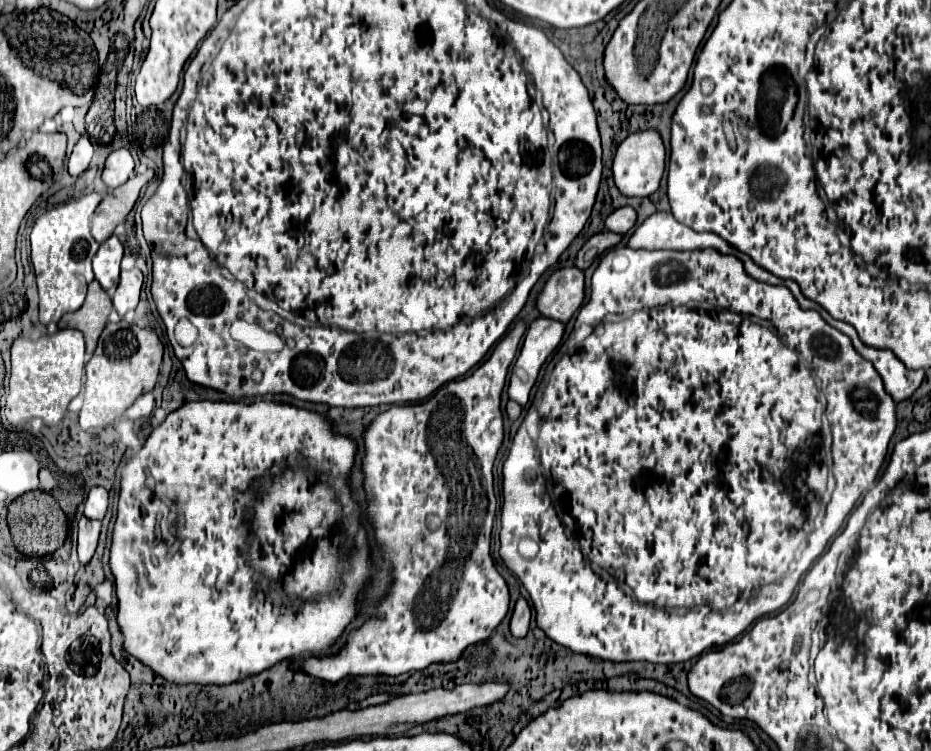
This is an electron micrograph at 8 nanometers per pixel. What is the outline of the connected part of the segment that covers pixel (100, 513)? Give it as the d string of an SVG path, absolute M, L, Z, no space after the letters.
M92 488L84 504L84 516L92 520L102 520L108 508L108 492L104 488Z

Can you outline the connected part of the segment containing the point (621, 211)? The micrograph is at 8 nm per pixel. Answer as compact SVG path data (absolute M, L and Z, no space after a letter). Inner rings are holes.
M624 206L614 210L608 218L606 218L606 230L616 232L616 234L626 234L636 222L636 212L632 206Z

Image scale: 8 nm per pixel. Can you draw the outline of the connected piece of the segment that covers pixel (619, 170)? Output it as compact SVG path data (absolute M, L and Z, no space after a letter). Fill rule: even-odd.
M644 130L644 132L636 132L630 134L626 140L622 140L622 144L618 146L616 154L614 154L614 166L612 166L612 174L614 174L614 182L616 188L624 194L624 196L650 196L658 190L662 174L664 174L664 144L662 138L656 130Z

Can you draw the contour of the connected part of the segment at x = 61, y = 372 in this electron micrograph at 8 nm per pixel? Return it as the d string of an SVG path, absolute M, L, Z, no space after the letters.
M64 328L52 336L42 336L38 340L14 340L12 344L12 376L10 376L10 392L6 398L6 418L12 426L18 426L30 418L42 418L46 426L56 426L70 404L70 400L82 388L84 374L84 336L80 330Z

